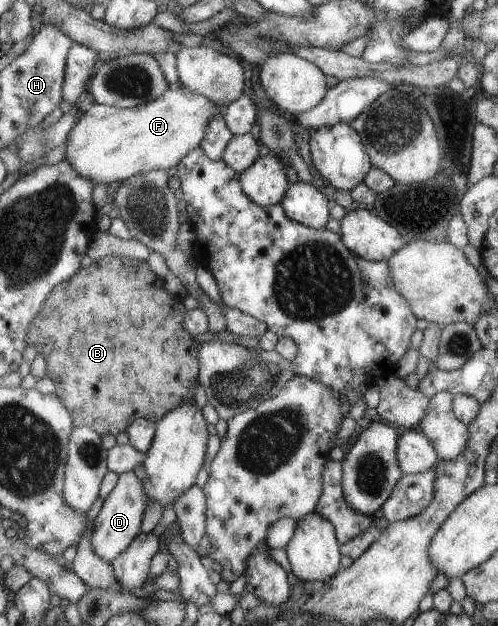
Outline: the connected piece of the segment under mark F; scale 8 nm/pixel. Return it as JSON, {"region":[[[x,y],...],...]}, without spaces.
{"region":[[[182,83],[171,84],[161,97],[132,109],[96,103],[86,113],[80,114],[78,123],[69,133],[66,140],[66,159],[69,159],[75,171],[79,171],[79,175],[89,177],[96,185],[111,185],[114,181],[127,181],[139,173],[178,168],[191,151],[201,146],[207,135],[207,127],[217,115],[224,114],[224,111],[225,108],[207,95],[201,95]]]}

